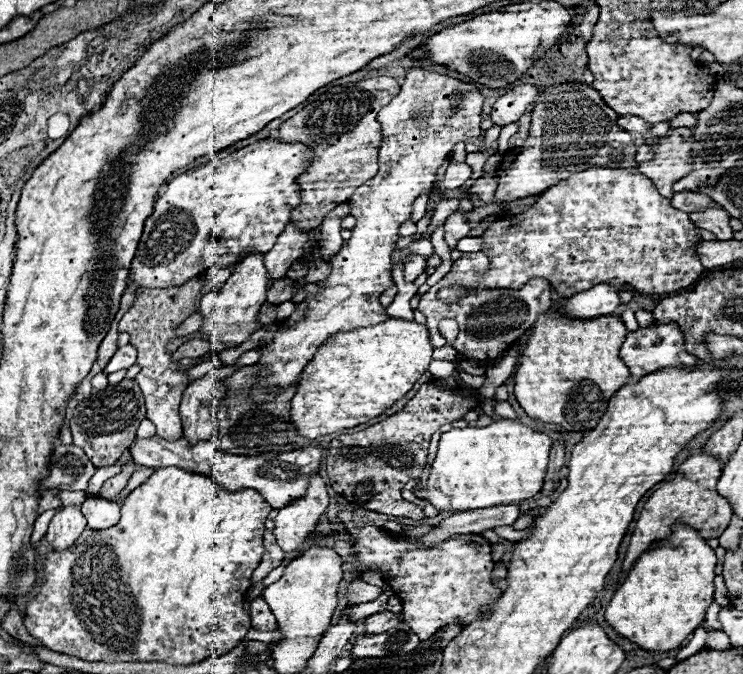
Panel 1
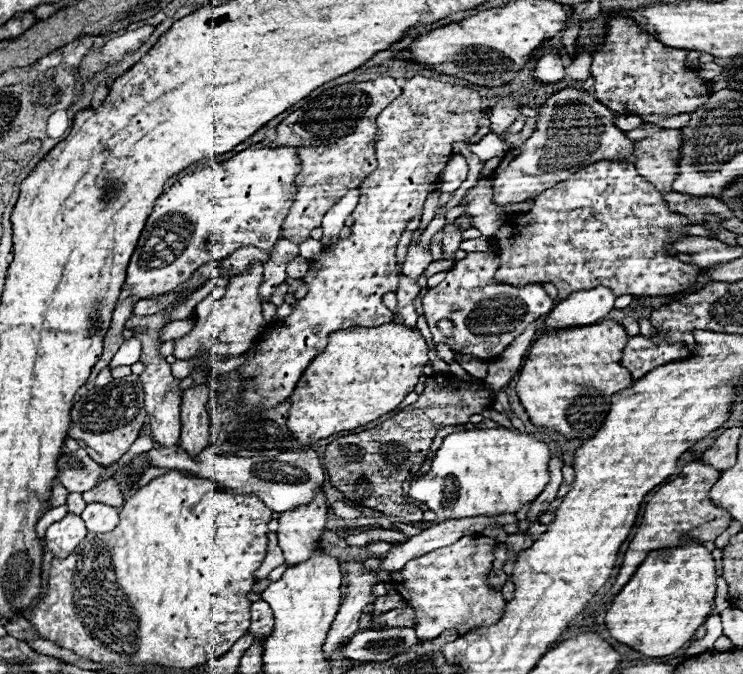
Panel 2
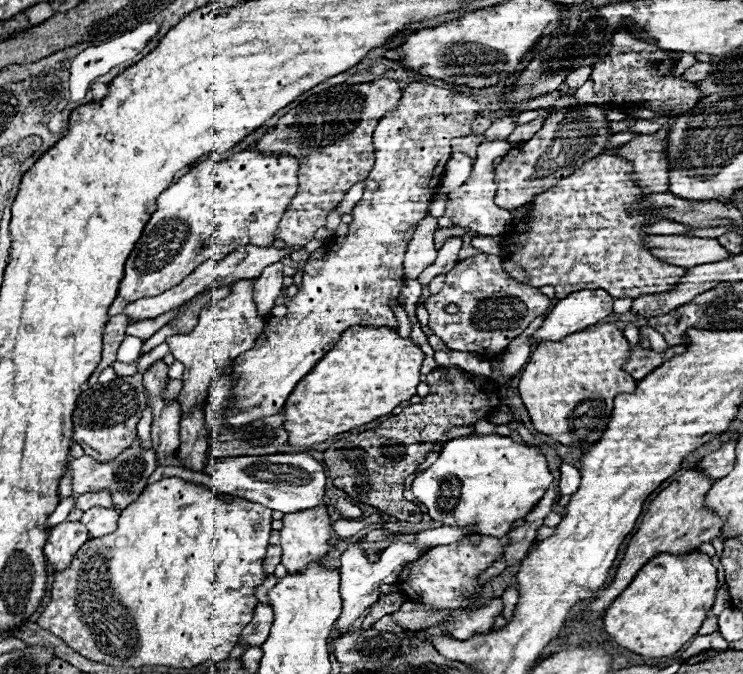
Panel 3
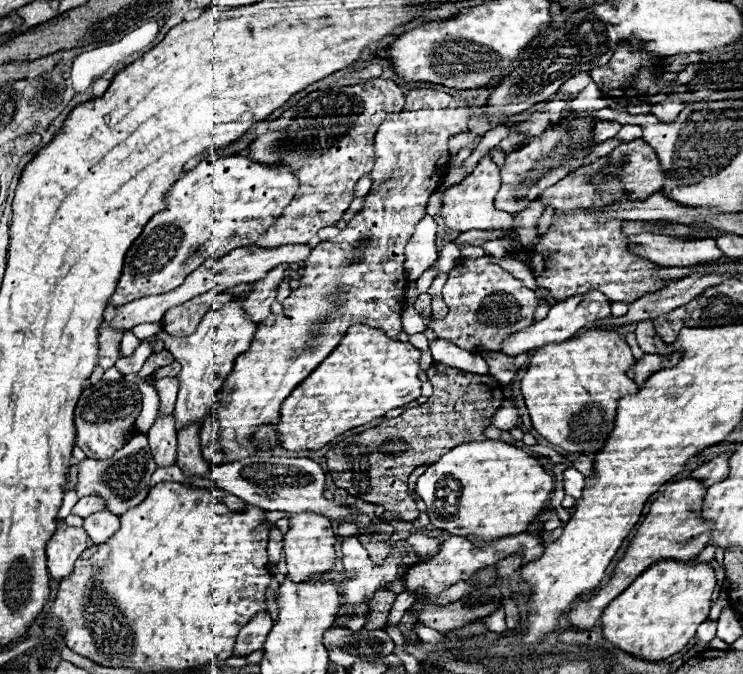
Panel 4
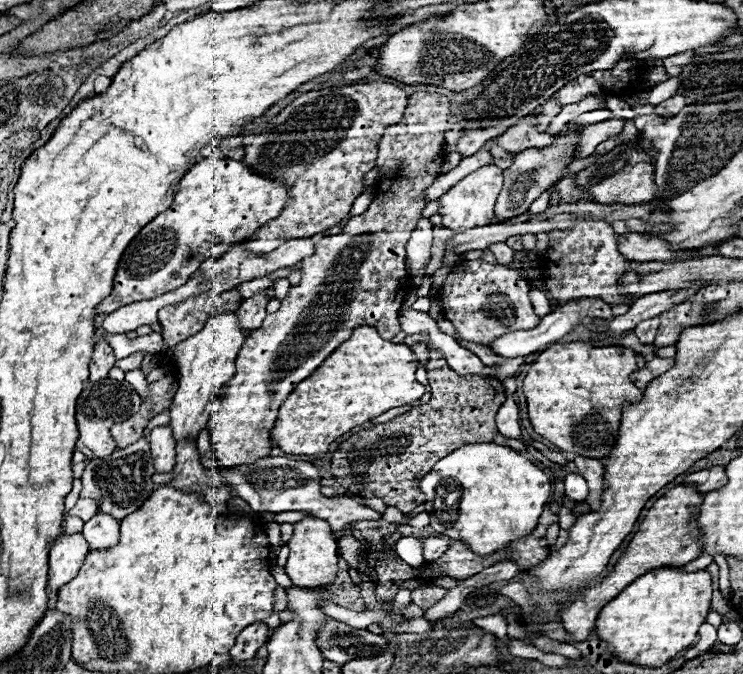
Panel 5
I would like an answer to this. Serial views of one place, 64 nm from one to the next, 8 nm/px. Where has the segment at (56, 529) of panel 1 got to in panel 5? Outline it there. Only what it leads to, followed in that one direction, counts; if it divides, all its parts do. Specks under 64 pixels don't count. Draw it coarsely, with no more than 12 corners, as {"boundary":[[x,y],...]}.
{"boundary":[[82,534],[60,536],[50,550],[48,590],[58,594],[86,560]]}

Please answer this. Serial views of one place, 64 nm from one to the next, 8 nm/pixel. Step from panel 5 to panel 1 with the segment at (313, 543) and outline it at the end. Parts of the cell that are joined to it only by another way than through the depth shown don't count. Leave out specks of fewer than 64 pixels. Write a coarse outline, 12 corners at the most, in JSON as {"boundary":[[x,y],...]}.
{"boundary":[[320,476],[310,478],[302,500],[278,510],[278,546],[286,554],[306,552],[328,492]]}

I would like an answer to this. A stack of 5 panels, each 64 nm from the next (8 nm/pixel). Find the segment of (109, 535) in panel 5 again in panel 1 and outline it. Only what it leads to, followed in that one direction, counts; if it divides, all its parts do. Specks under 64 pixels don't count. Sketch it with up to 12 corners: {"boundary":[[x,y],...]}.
{"boundary":[[88,498],[82,514],[90,530],[118,524],[120,504]]}

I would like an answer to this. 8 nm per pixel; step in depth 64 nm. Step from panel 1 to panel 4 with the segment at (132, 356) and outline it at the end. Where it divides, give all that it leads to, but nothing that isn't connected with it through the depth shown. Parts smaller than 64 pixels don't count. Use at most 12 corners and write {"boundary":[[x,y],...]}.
{"boundary":[[130,330],[122,336],[122,354],[132,356],[138,338]]}

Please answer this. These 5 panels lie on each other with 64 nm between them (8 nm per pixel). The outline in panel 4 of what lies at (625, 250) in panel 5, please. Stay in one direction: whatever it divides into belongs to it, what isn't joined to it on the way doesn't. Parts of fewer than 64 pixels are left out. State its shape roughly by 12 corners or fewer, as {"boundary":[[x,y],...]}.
{"boundary":[[642,232],[628,248],[662,266],[722,258],[714,238],[688,242]]}

